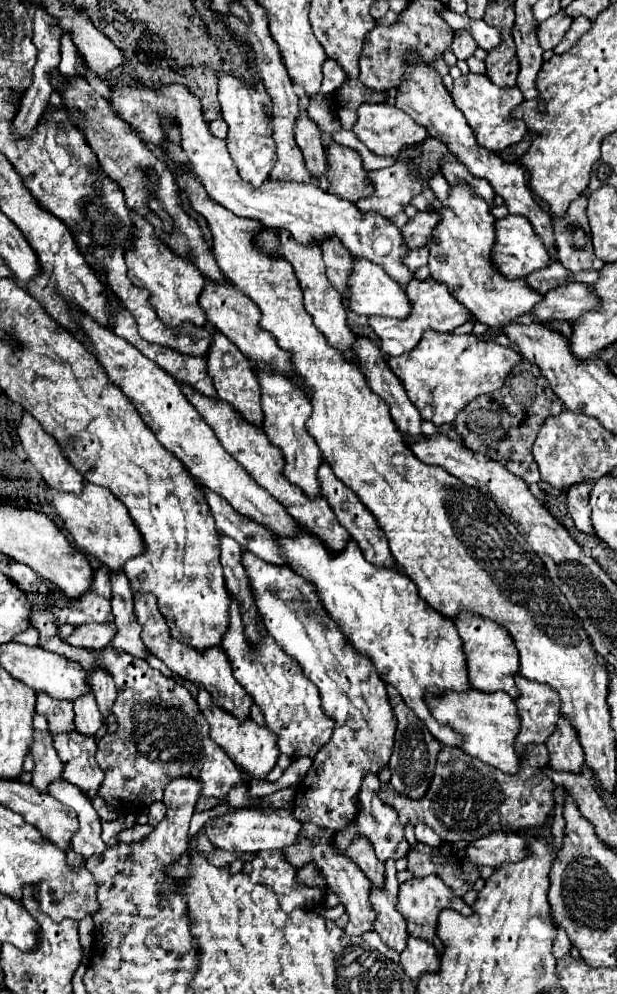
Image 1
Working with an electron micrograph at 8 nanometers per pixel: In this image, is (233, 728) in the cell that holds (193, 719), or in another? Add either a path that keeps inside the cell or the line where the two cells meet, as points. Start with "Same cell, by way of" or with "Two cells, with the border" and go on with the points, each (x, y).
Two cells, with the border (196, 699), (201, 713), (209, 722), (211, 739), (227, 752), (227, 755), (233, 759), (240, 770)

